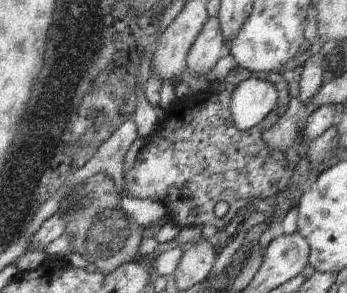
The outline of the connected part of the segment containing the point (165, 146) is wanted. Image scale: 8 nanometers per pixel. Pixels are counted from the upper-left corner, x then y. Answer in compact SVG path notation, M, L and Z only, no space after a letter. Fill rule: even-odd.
M237 66L234 71L232 71L232 75L228 75L226 79L222 79L222 81L217 81L216 83L210 83L210 86L206 88L203 92L199 94L193 94L189 99L185 100L177 100L174 102L169 109L164 111L162 118L159 119L156 130L152 133L148 140L145 140L145 144L143 148L138 153L134 165L132 169L125 172L126 185L125 189L127 190L127 195L136 199L147 200L154 199L154 201L162 201L164 205L168 207L168 214L172 217L172 222L176 223L178 227L196 227L196 225L200 225L202 228L203 225L214 225L218 229L222 230L226 225L230 225L232 223L232 219L234 219L234 215L238 213L238 209L242 208L243 205L248 205L252 199L268 199L268 197L274 197L274 195L278 195L282 191L286 190L295 180L299 179L298 171L294 171L290 163L288 163L288 159L286 159L285 153L280 153L280 151L276 151L276 149L272 149L268 143L265 142L264 133L270 131L278 120L281 117L286 115L288 111L288 105L291 101L290 93L288 91L288 82L284 81L284 77L280 75L272 75L272 77L278 77L278 79L274 79L274 87L278 90L279 98L276 107L272 110L272 113L269 113L266 116L266 119L263 119L258 125L255 125L252 129L242 130L238 125L235 124L233 117L229 111L229 102L230 102L230 91L226 88L224 90L218 91L218 89L213 89L213 85L230 85L230 87L236 87L242 83L242 79L244 77L248 77L250 73L246 71L246 68L240 69L240 66ZM220 201L224 201L228 204L227 213L218 218L218 215L214 213L214 207L220 203Z

